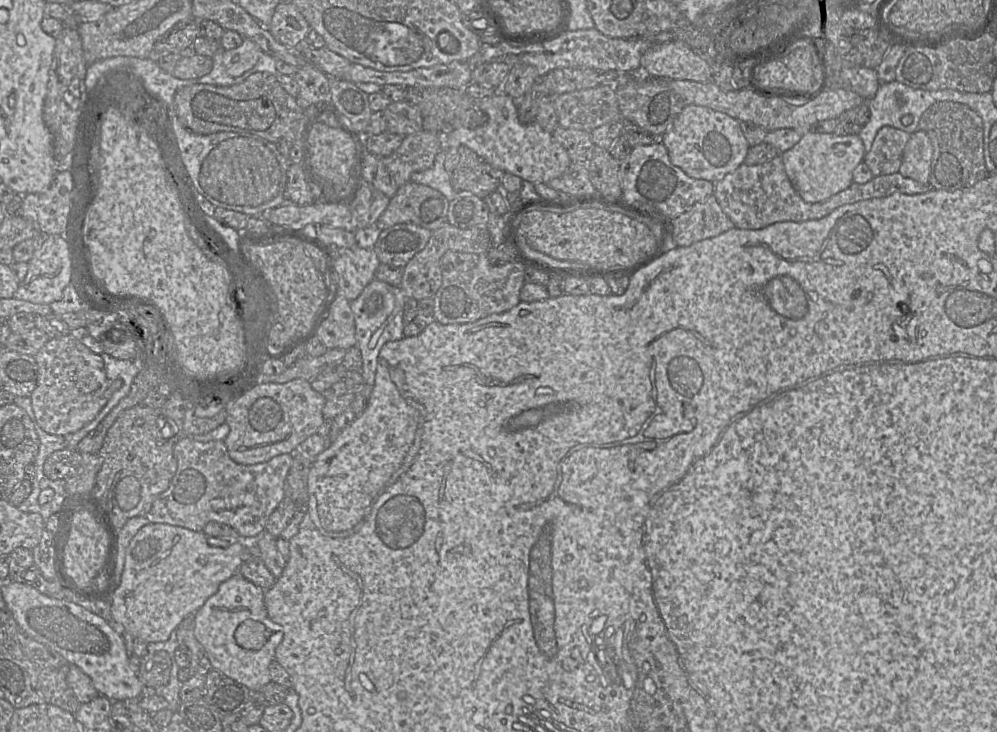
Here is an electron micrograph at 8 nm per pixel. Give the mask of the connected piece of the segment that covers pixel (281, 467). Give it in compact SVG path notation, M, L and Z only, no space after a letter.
M193 437L180 438L173 452L177 459L177 471L167 490L159 494L145 515L149 523L170 524L201 532L208 522L215 521L234 528L241 540L251 541L265 530L269 516L285 497L284 483L292 464L292 454L280 454L266 462L244 465L231 459L223 440L201 442Z

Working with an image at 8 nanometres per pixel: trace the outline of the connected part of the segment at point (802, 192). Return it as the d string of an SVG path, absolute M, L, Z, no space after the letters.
M808 131L789 150L781 153L785 172L800 197L807 203L822 202L847 189L853 183L853 171L863 160L866 151L859 135L838 136L835 133L813 133Z

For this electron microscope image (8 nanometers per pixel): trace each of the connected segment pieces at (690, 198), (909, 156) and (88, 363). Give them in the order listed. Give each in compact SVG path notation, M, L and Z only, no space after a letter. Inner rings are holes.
M660 138L655 143L633 147L630 154L620 161L620 181L627 202L644 208L667 223L695 203L703 202L713 195L715 186L710 181L691 178L673 165Z
M917 130L905 145L898 173L903 177L927 185L931 170L933 146L926 132Z
M70 333L49 339L34 356L38 367L37 384L32 392L31 405L37 424L48 434L66 436L91 422L123 384L121 379L108 379L101 355L92 352Z

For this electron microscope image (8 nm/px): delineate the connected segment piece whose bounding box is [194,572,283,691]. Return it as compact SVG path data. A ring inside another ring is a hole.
M237 572L222 582L217 592L195 612L194 635L204 648L212 669L246 686L250 691L259 690L271 681L269 665L275 659L275 650L283 638L282 627L268 617L264 595L265 590ZM246 619L260 621L272 632L259 650L246 649L236 639L235 631Z

